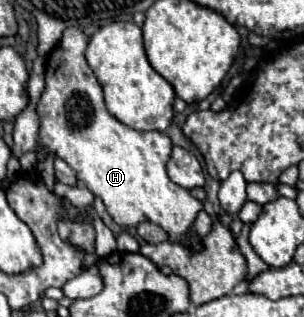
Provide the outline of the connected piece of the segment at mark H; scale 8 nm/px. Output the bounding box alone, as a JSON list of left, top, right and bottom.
[37,28,203,248]

